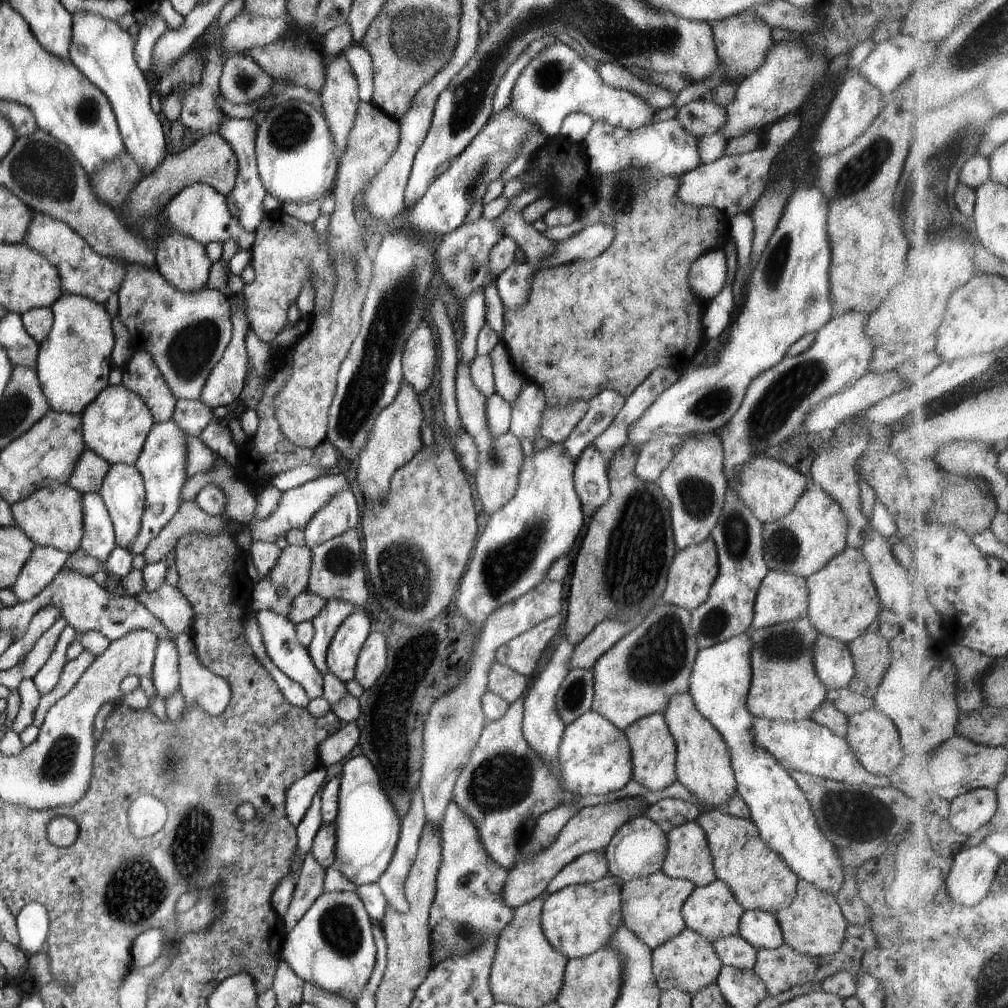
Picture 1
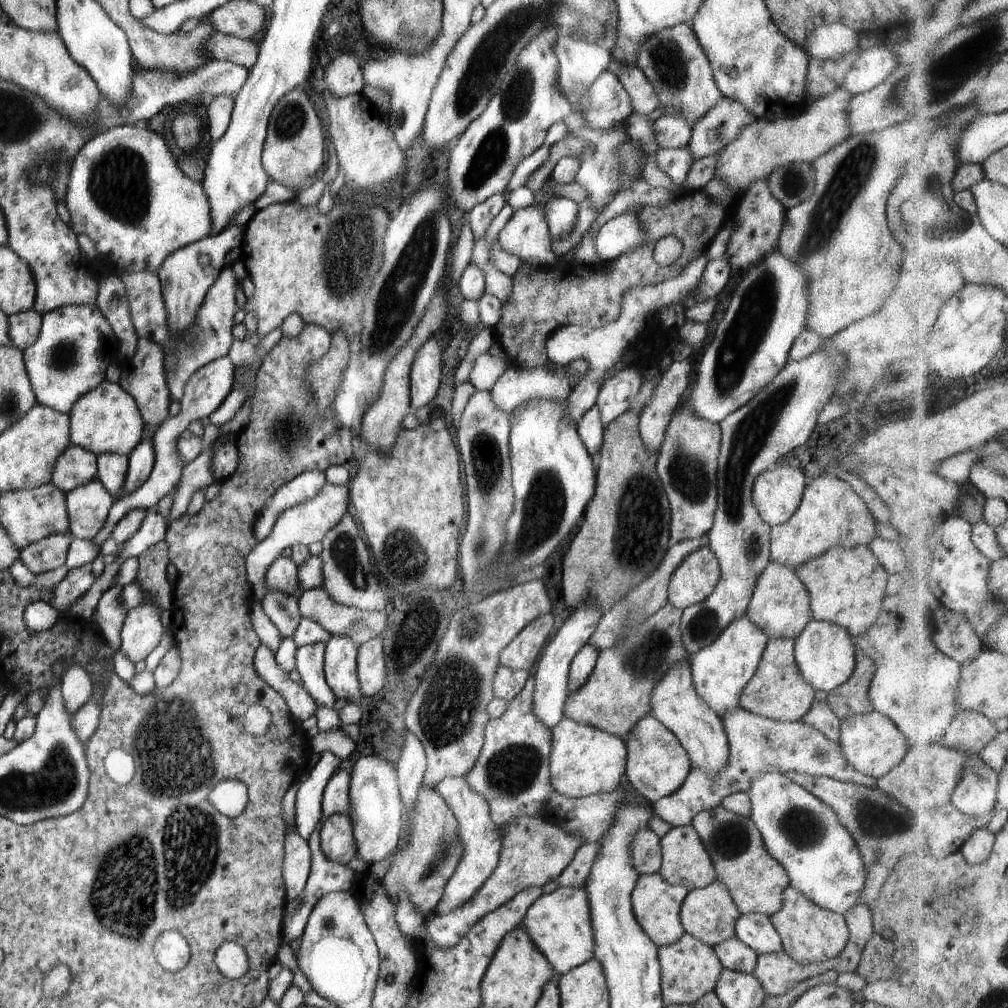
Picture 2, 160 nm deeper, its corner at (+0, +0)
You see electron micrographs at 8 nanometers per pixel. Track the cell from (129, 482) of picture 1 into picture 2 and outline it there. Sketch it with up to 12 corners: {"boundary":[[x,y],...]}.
{"boundary":[[126,455],[97,456],[97,479],[120,500]]}

